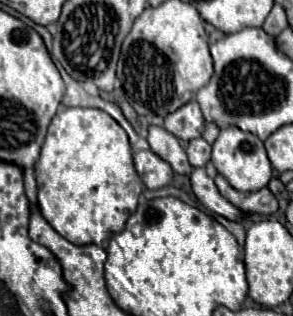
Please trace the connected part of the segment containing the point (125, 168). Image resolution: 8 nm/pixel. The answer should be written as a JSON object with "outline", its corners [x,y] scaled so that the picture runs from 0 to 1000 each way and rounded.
{"outline":[[[208,342],[167,392],[140,500],[119,519],[126,620],[147,690],[249,772],[352,772],[420,728],[433,690],[468,658],[488,576],[454,525],[454,481],[433,418],[338,342]]]}

